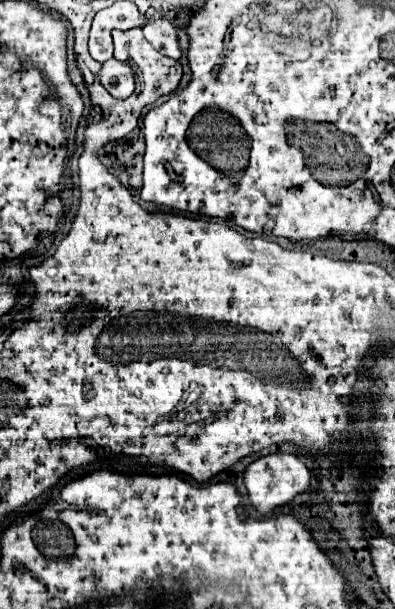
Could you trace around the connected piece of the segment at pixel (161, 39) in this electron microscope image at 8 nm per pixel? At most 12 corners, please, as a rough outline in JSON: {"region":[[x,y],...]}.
{"region":[[169,18],[145,24],[151,44],[175,60],[181,58],[177,28]]}

